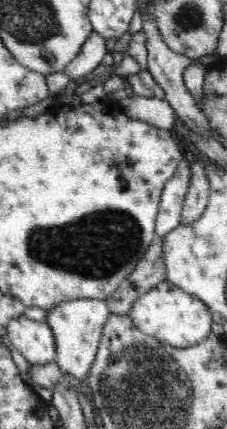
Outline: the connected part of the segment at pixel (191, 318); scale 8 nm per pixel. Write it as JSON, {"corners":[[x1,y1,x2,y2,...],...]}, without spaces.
{"corners":[[169,280,161,281,135,299,128,315,144,334,171,347,195,345,203,341,211,331,211,311,195,295,183,291]]}

